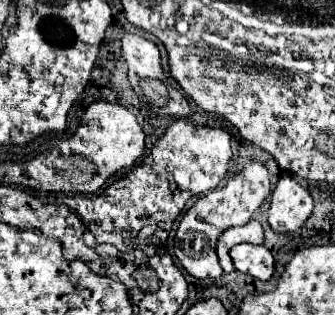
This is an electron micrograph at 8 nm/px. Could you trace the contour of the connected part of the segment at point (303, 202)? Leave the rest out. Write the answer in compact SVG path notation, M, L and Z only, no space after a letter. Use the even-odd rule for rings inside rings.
M284 175L272 191L268 223L276 233L292 233L304 227L306 219L312 213L312 207L312 195L292 177Z

